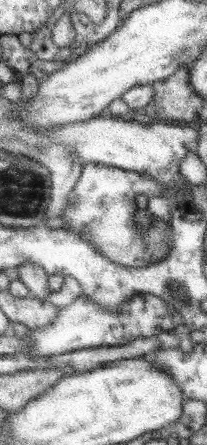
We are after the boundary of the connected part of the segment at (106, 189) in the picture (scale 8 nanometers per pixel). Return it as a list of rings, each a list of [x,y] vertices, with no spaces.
[[[95,162],[84,163],[82,174],[70,192],[66,209],[61,215],[66,220],[64,229],[81,235],[100,255],[119,266],[138,269],[162,261],[169,252],[171,225],[158,220],[151,224],[147,236],[143,236],[135,222],[135,210],[138,209],[136,198],[140,194],[148,198],[164,196],[164,186],[142,172]]]

